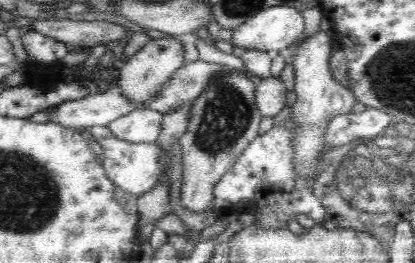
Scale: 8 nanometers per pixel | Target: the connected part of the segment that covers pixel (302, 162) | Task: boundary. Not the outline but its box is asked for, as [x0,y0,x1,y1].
[286,31,358,174]

